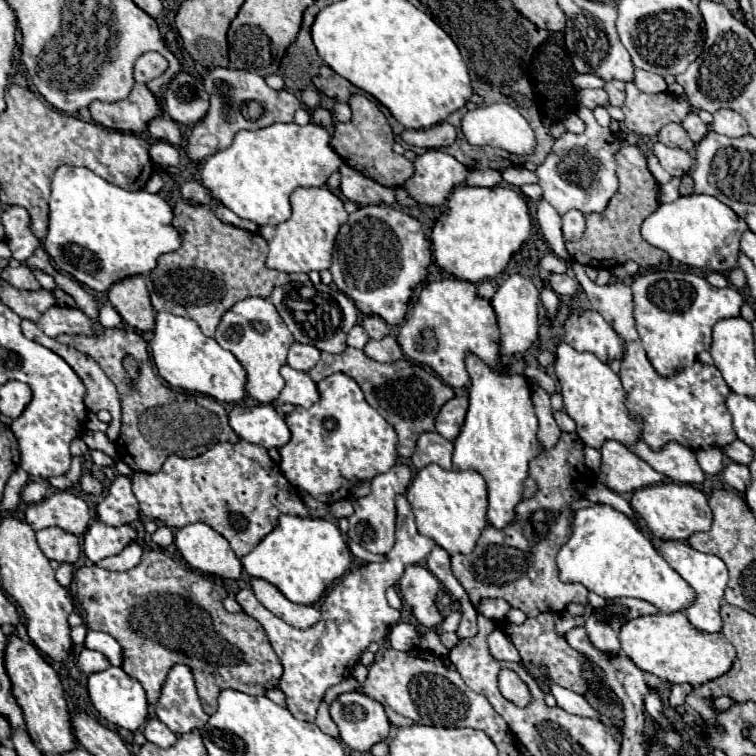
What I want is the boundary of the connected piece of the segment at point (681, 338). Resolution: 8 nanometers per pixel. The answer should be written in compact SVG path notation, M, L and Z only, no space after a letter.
M646 272L632 282L634 318L644 350L652 366L670 376L696 362L702 350L710 348L710 332L718 320L740 316L742 296L736 288L714 288L702 276L692 272Z

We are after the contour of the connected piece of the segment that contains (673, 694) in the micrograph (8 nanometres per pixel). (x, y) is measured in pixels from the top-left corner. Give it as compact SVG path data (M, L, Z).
M674 684L672 690L670 690L670 706L676 708L676 706L682 706L686 696L692 692L692 686L690 684Z

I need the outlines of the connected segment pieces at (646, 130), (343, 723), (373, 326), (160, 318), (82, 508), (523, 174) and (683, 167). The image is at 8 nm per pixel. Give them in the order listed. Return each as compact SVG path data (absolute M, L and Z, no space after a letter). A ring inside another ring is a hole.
M634 82L626 84L626 102L622 106L626 114L626 128L640 136L656 136L662 126L670 122L682 122L690 114L686 96L672 96L670 92L646 94L636 88Z
M362 692L342 694L330 704L330 716L340 730L342 742L356 752L370 752L374 744L390 734L384 706Z
M370 314L370 316L364 316L362 326L364 326L364 330L368 332L368 336L374 338L374 340L380 340L380 338L384 338L386 334L390 334L388 324L386 324L380 316L372 316L372 314Z
M168 312L156 314L154 338L152 338L152 358L158 374L170 384L190 392L200 392L216 398L218 402L240 402L246 394L246 370L236 360L236 356L224 350L214 338L200 332L198 324L190 318L182 318Z
M56 492L42 502L30 504L26 508L26 522L34 530L58 526L74 536L82 536L90 520L92 516L88 504L70 492Z
M524 166L506 168L506 170L502 172L502 178L504 178L508 184L516 186L516 188L520 188L520 186L524 186L524 184L530 184L530 182L538 182L536 174L530 172L530 170L526 170Z
M656 142L654 144L654 154L660 158L660 164L664 166L664 170L670 172L672 176L690 174L692 166L694 166L692 154L682 150L682 148L668 148L668 146Z

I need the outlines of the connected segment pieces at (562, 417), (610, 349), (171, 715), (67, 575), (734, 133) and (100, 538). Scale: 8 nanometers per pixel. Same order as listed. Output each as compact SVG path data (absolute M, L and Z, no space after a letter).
M554 412L554 418L556 418L556 424L560 426L562 432L574 432L574 430L576 430L576 422L574 422L568 414L564 414L564 412Z
M582 312L580 316L570 316L566 322L564 340L578 352L592 352L600 360L620 360L622 358L622 340L610 328L610 324L602 322L598 312Z
M174 664L170 668L156 706L156 716L176 736L202 728L208 722L208 714L202 710L190 666Z
M62 564L62 566L56 570L56 580L58 580L64 588L68 588L70 582L72 582L72 572L74 572L74 568L72 568L70 564Z
M718 110L714 114L712 130L718 132L718 134L724 134L728 138L740 138L740 136L746 136L748 134L748 124L734 110Z
M94 518L94 522L90 524L84 536L82 550L92 562L98 562L102 558L120 554L126 546L130 546L136 540L136 534L138 532L132 524L110 526L100 518Z

